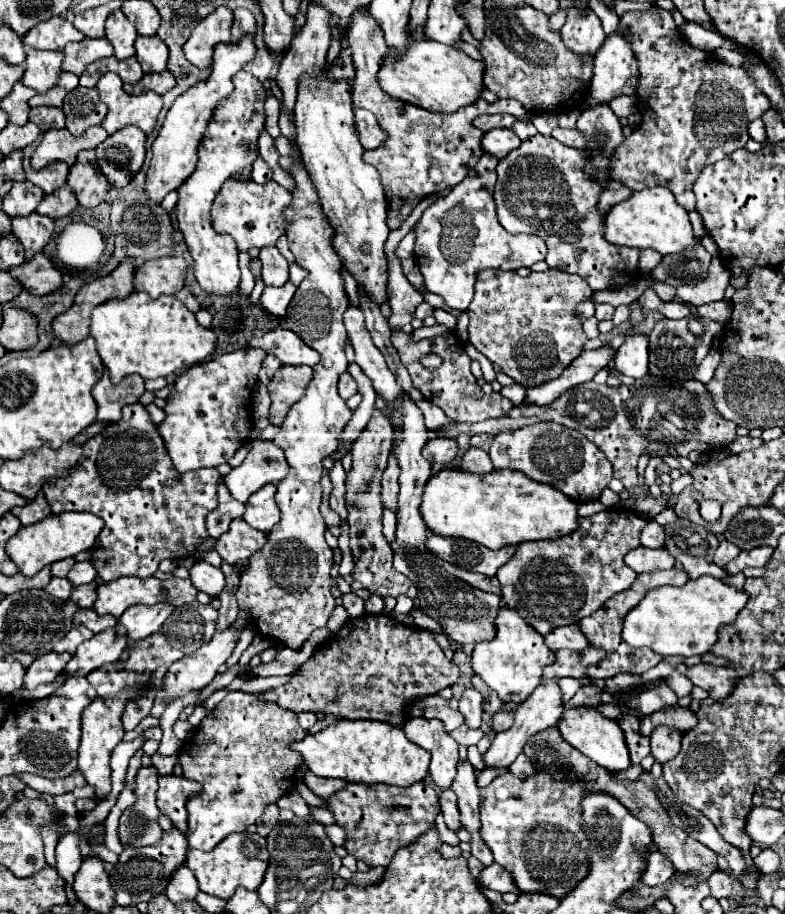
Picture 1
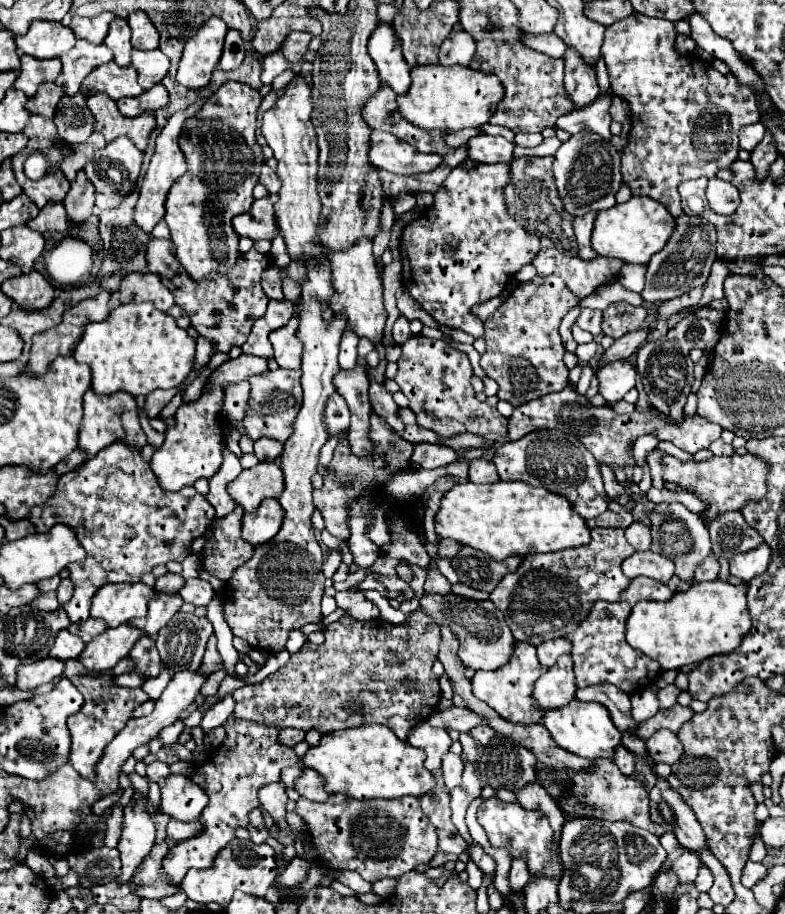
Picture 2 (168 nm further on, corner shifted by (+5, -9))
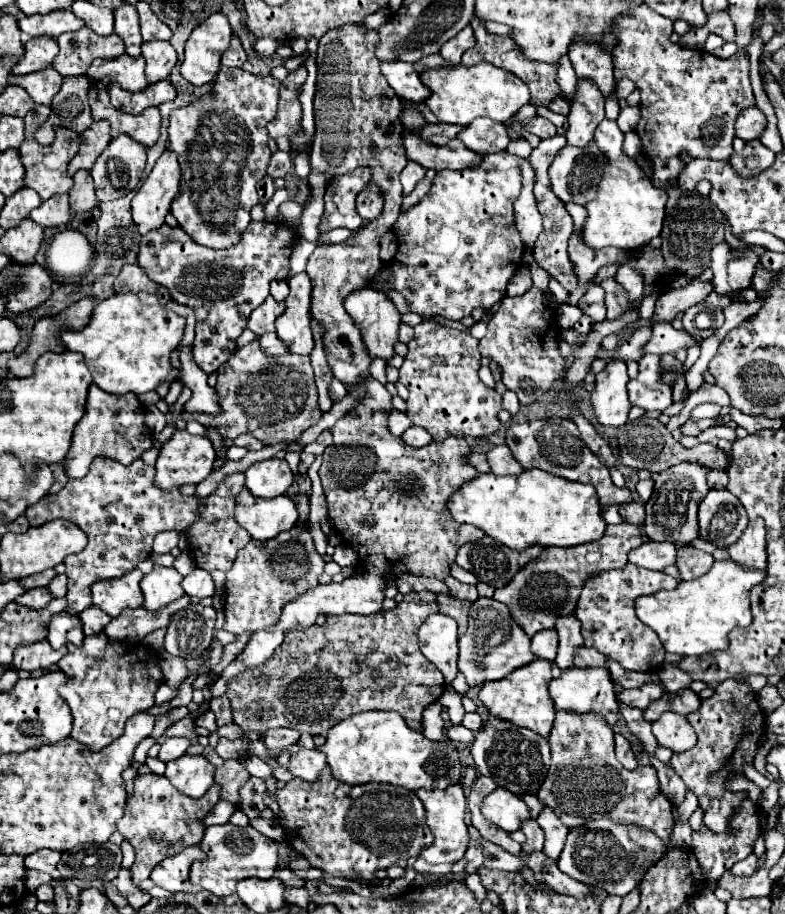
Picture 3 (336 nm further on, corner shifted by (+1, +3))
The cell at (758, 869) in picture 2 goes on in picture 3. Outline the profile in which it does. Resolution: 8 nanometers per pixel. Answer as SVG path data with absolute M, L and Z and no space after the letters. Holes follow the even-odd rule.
M750 854L748 858L744 858L738 864L734 864L730 868L730 872L736 874L736 876L750 876L750 874L756 872L756 868L758 868L758 856L756 854Z

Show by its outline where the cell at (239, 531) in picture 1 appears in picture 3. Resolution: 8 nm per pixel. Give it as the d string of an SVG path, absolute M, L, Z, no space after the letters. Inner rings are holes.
M230 474L226 480L218 486L214 494L210 494L202 506L200 506L200 518L188 528L190 536L190 554L196 560L198 568L204 570L224 570L228 572L234 564L236 552L244 548L252 538L234 518L234 508L236 508L236 498L244 488L244 474Z

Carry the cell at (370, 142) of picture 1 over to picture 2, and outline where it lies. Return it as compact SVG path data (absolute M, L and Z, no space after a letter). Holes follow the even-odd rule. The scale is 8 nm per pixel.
M374 130L370 136L370 162L376 168L394 172L394 174L420 174L432 172L442 164L442 156L438 154L422 154L400 138Z

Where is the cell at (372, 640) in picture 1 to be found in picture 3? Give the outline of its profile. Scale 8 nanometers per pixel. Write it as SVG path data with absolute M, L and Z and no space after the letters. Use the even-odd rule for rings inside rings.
M410 592L396 608L388 612L380 610L370 616L328 616L324 626L314 624L304 632L286 632L284 642L276 648L274 656L266 664L240 672L234 680L230 680L226 696L232 706L234 722L244 732L266 732L270 728L284 726L316 736L326 734L334 724L350 718L352 714L368 710L394 710L410 728L420 730L422 710L436 702L446 688L442 672L438 672L438 668L424 658L418 646L418 628L430 614L436 612L438 606L434 592Z

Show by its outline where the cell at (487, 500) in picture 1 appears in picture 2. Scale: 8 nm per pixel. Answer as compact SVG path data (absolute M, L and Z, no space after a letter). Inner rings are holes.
M502 480L486 486L474 482L454 484L454 488L442 498L440 510L436 512L436 534L482 550L494 560L536 552L558 552L586 546L590 542L590 528L586 526L586 520L574 512L572 504L564 496L542 486Z

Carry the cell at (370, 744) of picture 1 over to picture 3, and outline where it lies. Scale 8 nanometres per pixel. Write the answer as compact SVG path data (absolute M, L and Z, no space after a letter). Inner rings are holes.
M362 712L358 716L350 716L330 728L326 742L318 750L328 756L332 774L350 786L384 782L406 786L410 790L436 790L460 780L462 766L456 746L450 740L426 740L422 732L410 730L398 712Z

